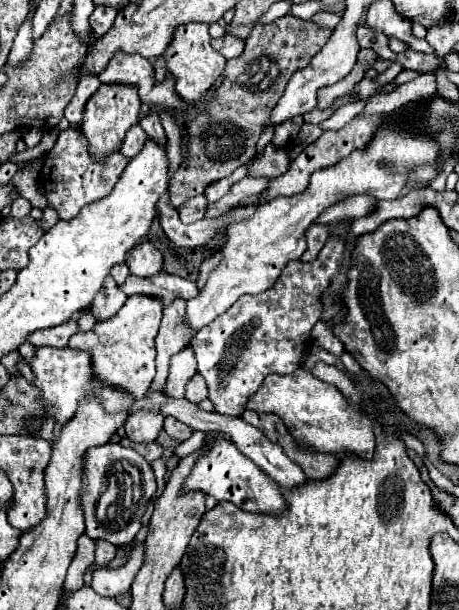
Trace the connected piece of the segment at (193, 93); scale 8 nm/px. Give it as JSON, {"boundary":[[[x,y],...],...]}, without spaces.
{"boundary":[[[207,23],[179,25],[173,33],[173,41],[167,45],[167,51],[161,55],[161,59],[167,65],[167,73],[175,79],[177,93],[191,103],[203,99],[207,89],[211,89],[213,83],[223,75],[223,67],[225,67],[225,57],[221,57],[221,53],[217,53],[211,47],[211,35]]]}

